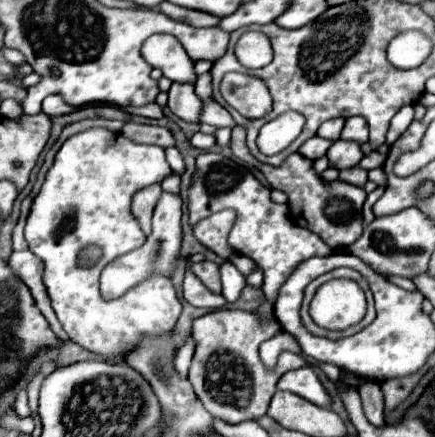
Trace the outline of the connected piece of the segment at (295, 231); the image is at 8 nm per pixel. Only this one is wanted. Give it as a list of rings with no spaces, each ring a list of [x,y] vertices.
[[[203,152],[197,158],[197,168],[189,186],[189,224],[195,226],[203,218],[227,208],[237,212],[235,226],[229,232],[229,246],[237,254],[253,258],[263,270],[263,294],[271,306],[275,306],[279,288],[303,260],[333,254],[317,234],[297,226],[289,218],[287,204],[271,202],[269,188],[265,188],[245,166],[237,166],[237,162],[223,154]]]

